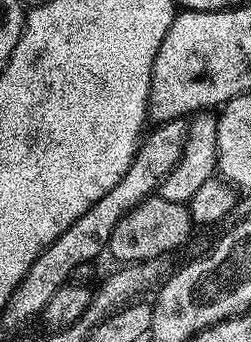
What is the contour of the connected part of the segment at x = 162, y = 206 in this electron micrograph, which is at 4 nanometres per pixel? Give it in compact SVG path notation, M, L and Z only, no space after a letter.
M152 196L137 204L137 208L126 214L117 228L113 228L107 250L119 264L153 260L154 257L174 255L178 246L186 247L192 237L191 230L191 212L184 203Z

